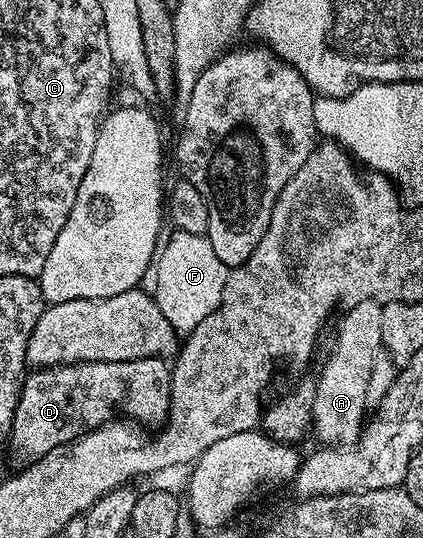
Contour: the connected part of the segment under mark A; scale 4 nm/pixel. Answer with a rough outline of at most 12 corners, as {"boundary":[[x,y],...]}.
{"boundary":[[383,303],[349,307],[312,386],[313,437],[354,444],[368,418]]}

